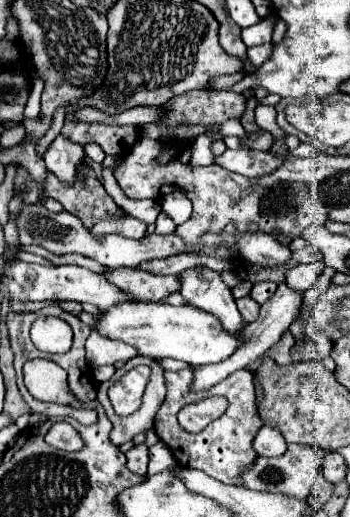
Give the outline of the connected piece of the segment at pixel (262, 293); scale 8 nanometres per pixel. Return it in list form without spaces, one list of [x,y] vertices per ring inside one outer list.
[[[261,282],[254,284],[250,296],[261,305],[261,303],[265,303],[273,295],[273,291],[275,291],[275,287],[262,287]]]

